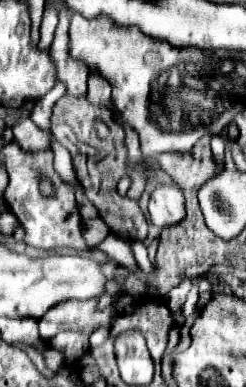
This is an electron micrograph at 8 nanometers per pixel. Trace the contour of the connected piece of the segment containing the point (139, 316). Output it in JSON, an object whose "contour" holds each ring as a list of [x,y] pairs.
{"contour":[[[146,300],[140,306],[140,310],[136,310],[130,316],[122,316],[114,322],[112,336],[120,334],[120,330],[138,330],[140,332],[140,326],[142,326],[142,334],[146,338],[148,348],[152,348],[152,358],[160,366],[160,358],[168,346],[168,334],[174,326],[172,312],[160,300]]]}

